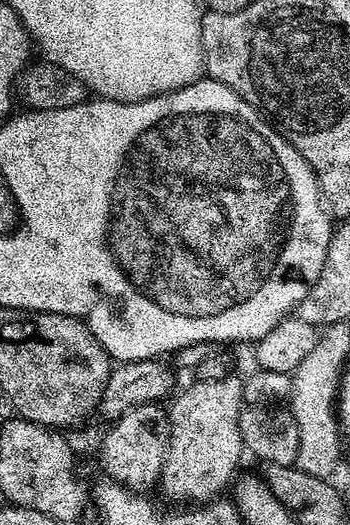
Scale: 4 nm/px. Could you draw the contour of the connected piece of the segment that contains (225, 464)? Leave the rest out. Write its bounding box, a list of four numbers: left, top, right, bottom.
[158,375,246,505]

